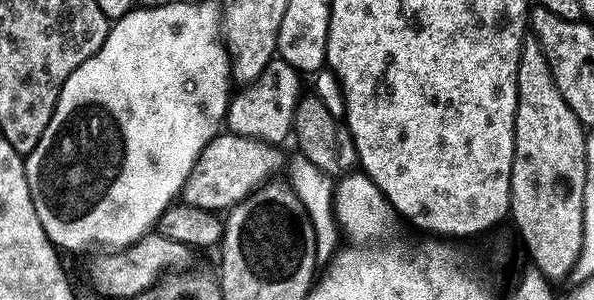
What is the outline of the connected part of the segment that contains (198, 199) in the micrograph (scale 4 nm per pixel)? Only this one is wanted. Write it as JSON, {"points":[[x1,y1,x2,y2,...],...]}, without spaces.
{"points":[[216,135,209,141,209,145,205,145,205,149,193,165,181,192,182,202,190,207,209,209,216,213,236,207,238,203,259,191,270,180,267,178,282,165,283,159,279,156,279,150,278,146,244,135]]}

